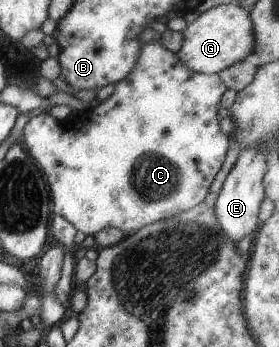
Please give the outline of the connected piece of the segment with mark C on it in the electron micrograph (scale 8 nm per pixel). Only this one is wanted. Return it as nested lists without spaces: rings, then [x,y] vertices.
[[[154,40],[150,44],[142,43],[139,46],[136,63],[133,64],[132,69],[124,76],[124,79],[115,84],[114,93],[104,102],[98,103],[92,110],[85,109],[80,112],[75,122],[58,121],[46,111],[28,120],[21,132],[20,142],[44,175],[53,201],[51,204],[52,215],[66,219],[76,232],[81,232],[85,236],[92,236],[104,228],[119,229],[125,234],[130,234],[132,230],[138,231],[154,222],[177,216],[197,206],[204,200],[212,180],[224,163],[225,153],[229,148],[230,138],[222,134],[218,118],[216,118],[219,99],[226,90],[227,87],[220,81],[217,73],[204,75],[187,70],[182,64],[179,64],[174,53],[165,50],[160,43]]]

